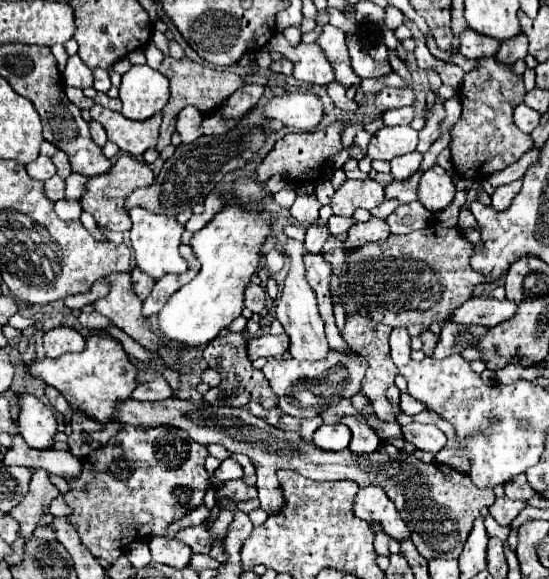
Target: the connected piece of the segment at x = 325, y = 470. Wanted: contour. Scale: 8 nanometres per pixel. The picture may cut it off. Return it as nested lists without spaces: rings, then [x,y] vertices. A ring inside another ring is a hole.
[[[170,397],[166,401],[142,403],[130,399],[128,403],[118,403],[116,415],[120,423],[130,423],[136,427],[178,427],[184,429],[196,443],[224,445],[232,453],[244,453],[260,467],[256,469],[258,477],[258,499],[262,509],[270,515],[284,505],[284,496],[277,486],[278,469],[294,469],[304,477],[314,481],[344,481],[352,479],[360,487],[366,485],[384,485],[388,497],[396,505],[396,511],[404,519],[404,523],[412,531],[412,543],[416,545],[422,557],[430,559],[458,559],[462,547],[472,531],[474,519],[480,515],[482,507],[490,507],[494,503],[492,489],[480,489],[472,483],[472,479],[442,463],[426,465],[418,459],[410,459],[414,455],[396,453],[386,455],[374,451],[370,455],[354,455],[348,447],[342,451],[324,451],[316,447],[312,441],[304,441],[298,433],[282,431],[270,427],[264,419],[248,413],[248,407],[214,407],[214,405],[196,405],[192,401],[182,401],[178,397]]]

